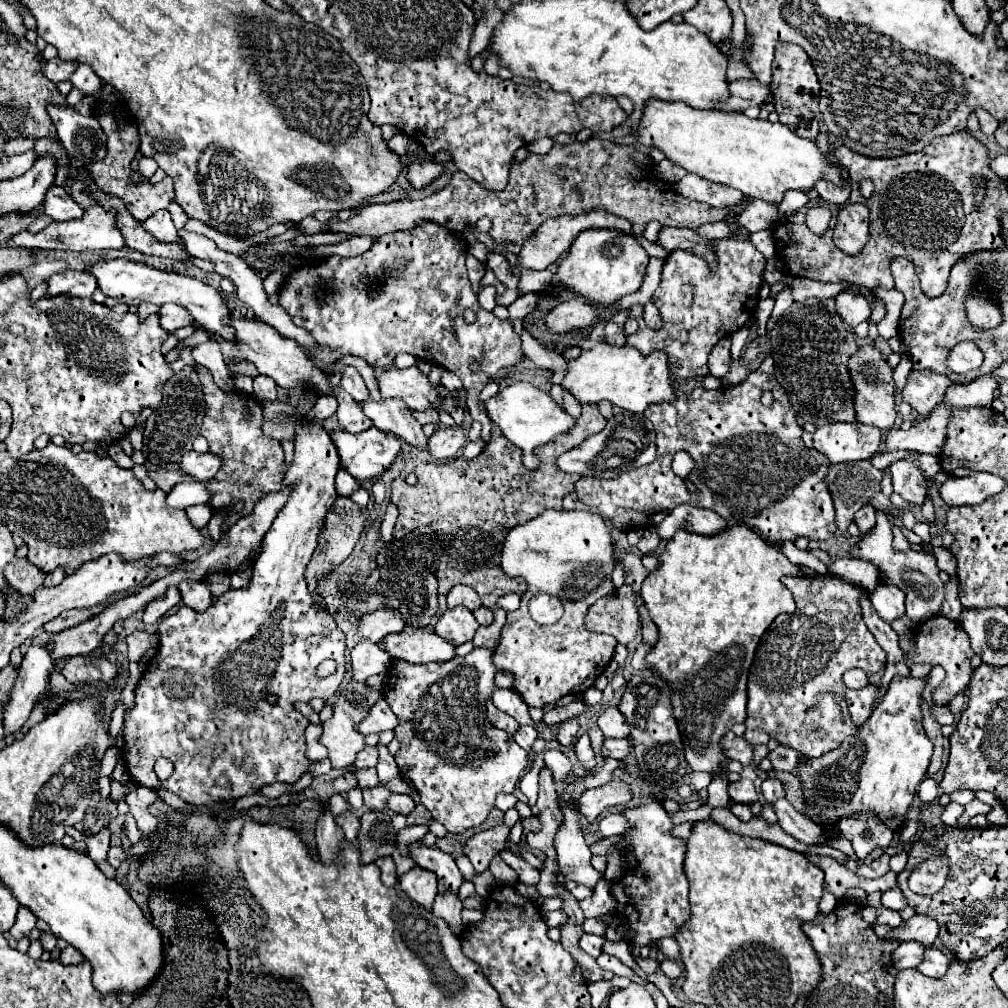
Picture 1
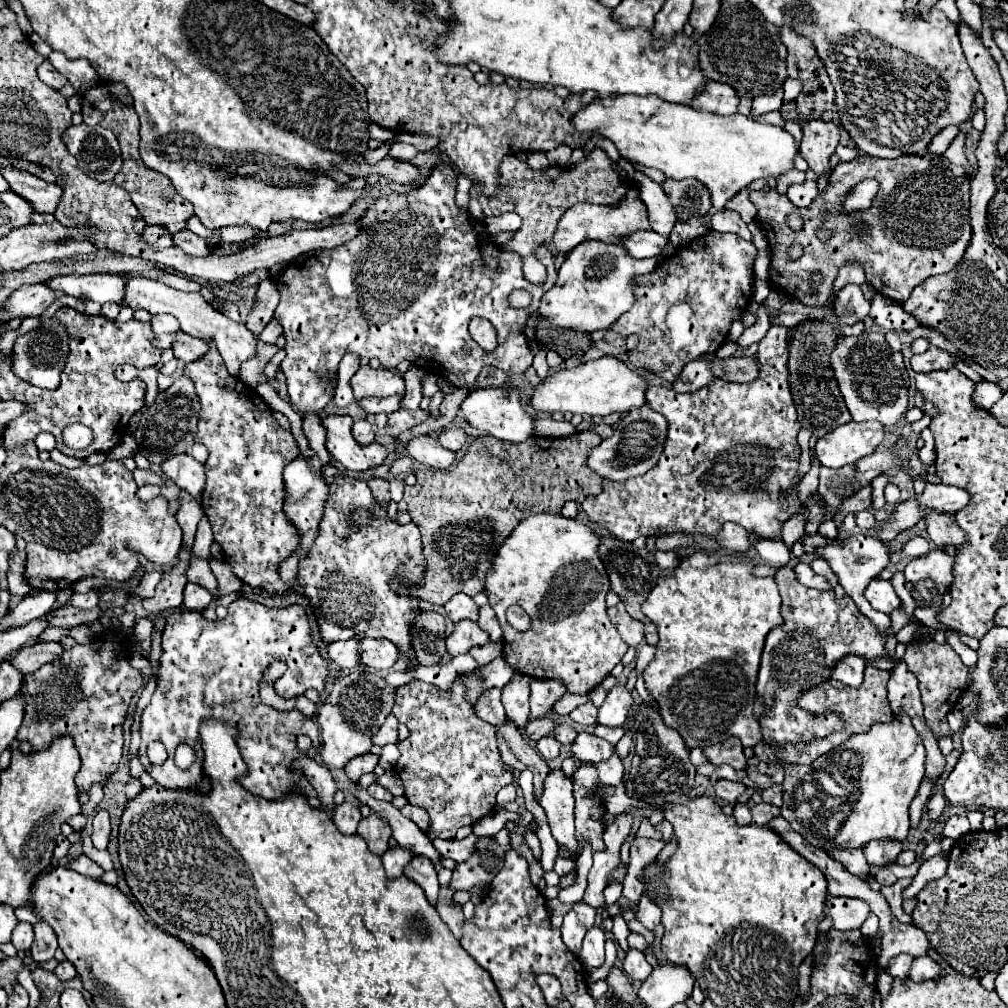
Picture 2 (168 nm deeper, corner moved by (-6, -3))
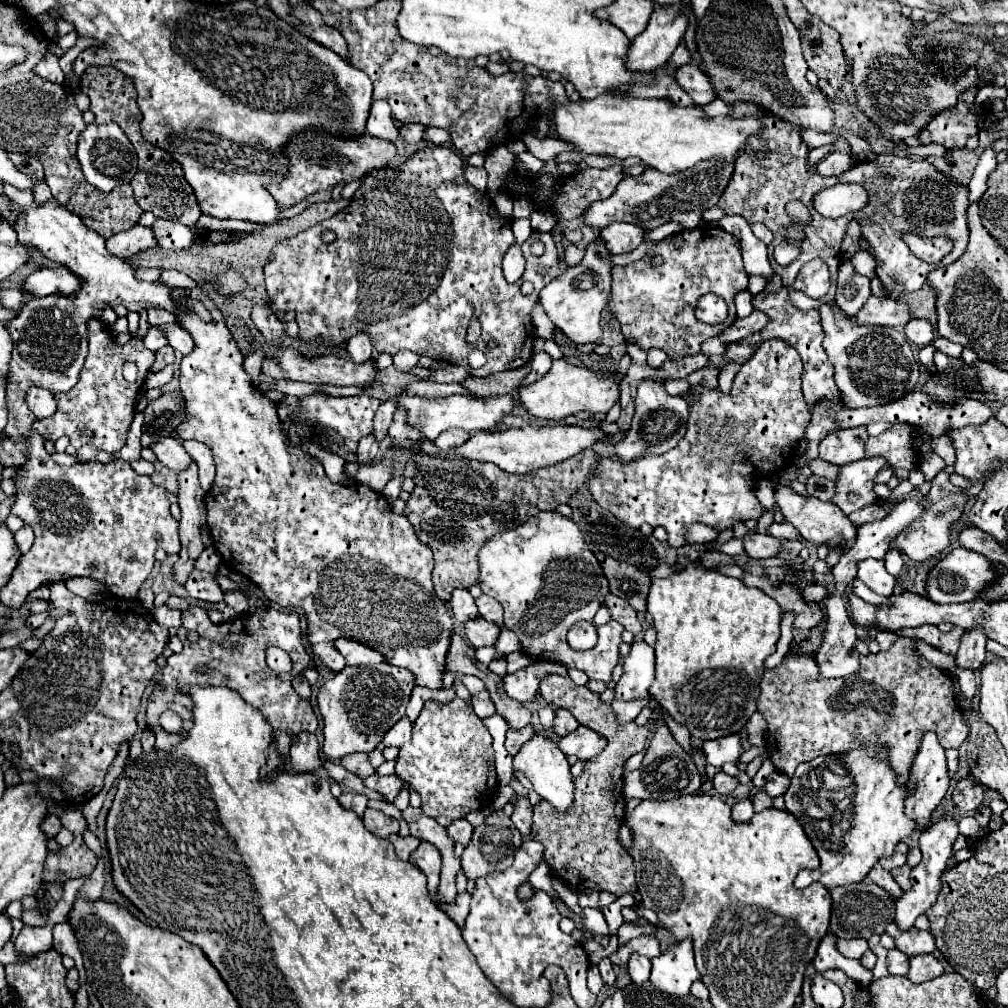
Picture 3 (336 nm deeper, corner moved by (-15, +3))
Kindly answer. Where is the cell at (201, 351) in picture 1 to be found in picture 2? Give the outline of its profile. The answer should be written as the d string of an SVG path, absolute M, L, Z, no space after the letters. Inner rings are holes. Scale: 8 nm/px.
M178 331L176 335L176 343L174 343L174 355L186 363L194 363L194 359L200 359L202 355L206 355L208 351L208 343L202 339L194 339L182 331Z

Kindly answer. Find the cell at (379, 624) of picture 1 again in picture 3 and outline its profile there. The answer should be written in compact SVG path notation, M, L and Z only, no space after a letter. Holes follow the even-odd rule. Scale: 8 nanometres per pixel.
M317 643L313 645L313 655L319 657L319 661L329 669L329 671L341 671L345 667L345 659L341 653L333 647L333 643Z

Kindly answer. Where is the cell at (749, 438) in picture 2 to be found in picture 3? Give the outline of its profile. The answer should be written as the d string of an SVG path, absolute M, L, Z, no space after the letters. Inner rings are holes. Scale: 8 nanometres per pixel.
M781 339L763 341L755 355L735 375L731 395L707 387L693 387L691 393L685 395L691 405L689 431L675 449L659 457L639 457L639 461L619 461L619 457L615 455L599 459L587 483L589 493L603 509L609 509L619 521L629 527L639 529L643 523L649 523L653 527L665 527L667 541L673 549L685 545L683 535L691 523L705 523L715 531L723 531L737 521L759 519L763 515L763 509L755 497L753 475L775 471L777 461L789 463L795 443L805 437L805 427L809 425L811 413L807 411L807 403L801 393L801 375L801 357L789 343Z

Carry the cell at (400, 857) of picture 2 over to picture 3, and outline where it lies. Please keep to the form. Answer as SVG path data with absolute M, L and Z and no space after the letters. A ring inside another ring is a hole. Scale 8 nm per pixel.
M391 835L391 837L389 837L389 841L393 843L397 857L399 857L399 859L403 859L403 861L407 861L407 859L409 859L409 855L413 853L413 849L419 845L419 839L409 837L409 835L407 835L407 837L401 837L401 835Z

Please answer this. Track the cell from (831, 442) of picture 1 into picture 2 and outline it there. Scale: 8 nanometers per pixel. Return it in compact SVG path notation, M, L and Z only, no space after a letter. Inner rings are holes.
M850 421L818 439L816 455L822 465L838 469L874 453L884 435L886 431L878 421Z

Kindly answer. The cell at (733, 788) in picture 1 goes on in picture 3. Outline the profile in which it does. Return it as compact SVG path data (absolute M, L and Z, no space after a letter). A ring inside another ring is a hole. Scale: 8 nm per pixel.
M719 771L719 773L713 777L713 787L715 787L715 791L721 793L721 795L729 795L737 785L739 785L739 781L737 781L735 777L723 773L723 771Z

